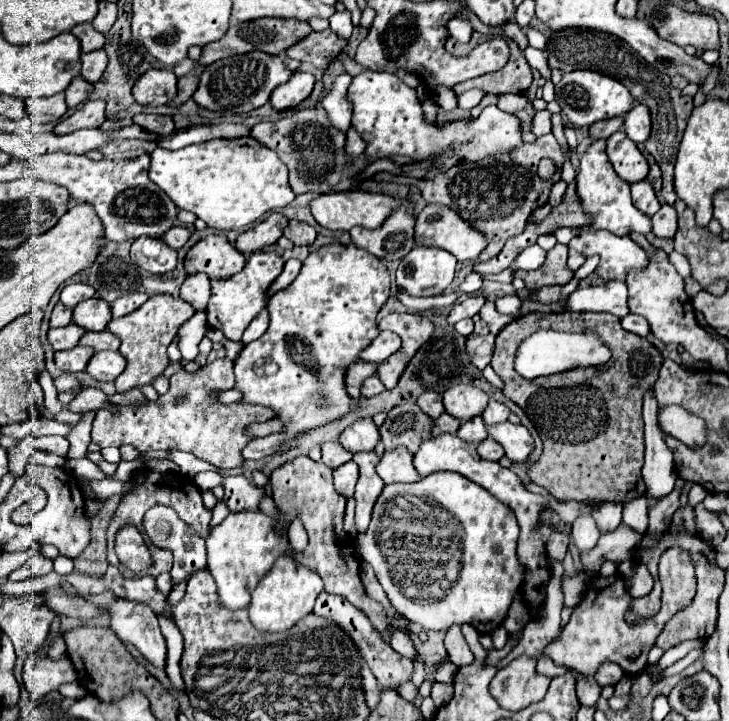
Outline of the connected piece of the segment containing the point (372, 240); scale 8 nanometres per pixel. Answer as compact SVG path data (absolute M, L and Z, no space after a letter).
M402 198L400 202L400 208L396 208L380 228L376 230L366 230L366 228L352 228L350 230L350 236L352 236L352 242L358 246L358 248L364 248L368 250L370 254L378 256L380 260L400 260L404 258L412 248L414 248L414 202L412 200L406 200Z

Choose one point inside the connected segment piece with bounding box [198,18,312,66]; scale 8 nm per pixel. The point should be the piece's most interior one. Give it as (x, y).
(271, 35)

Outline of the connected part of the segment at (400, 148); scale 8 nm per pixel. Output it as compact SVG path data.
M364 70L352 78L348 88L348 100L354 106L352 126L368 142L368 160L386 158L390 154L406 154L414 162L434 158L438 152L446 152L446 158L456 156L458 160L480 160L484 156L496 156L522 144L520 122L514 114L502 112L498 106L486 106L476 120L452 122L440 128L438 124L426 124L418 94L406 86L396 74Z

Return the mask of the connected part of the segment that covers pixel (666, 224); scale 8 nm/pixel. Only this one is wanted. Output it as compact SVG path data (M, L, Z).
M662 204L662 208L652 216L652 228L654 234L660 238L672 238L676 234L678 222L676 222L676 212L670 204Z

